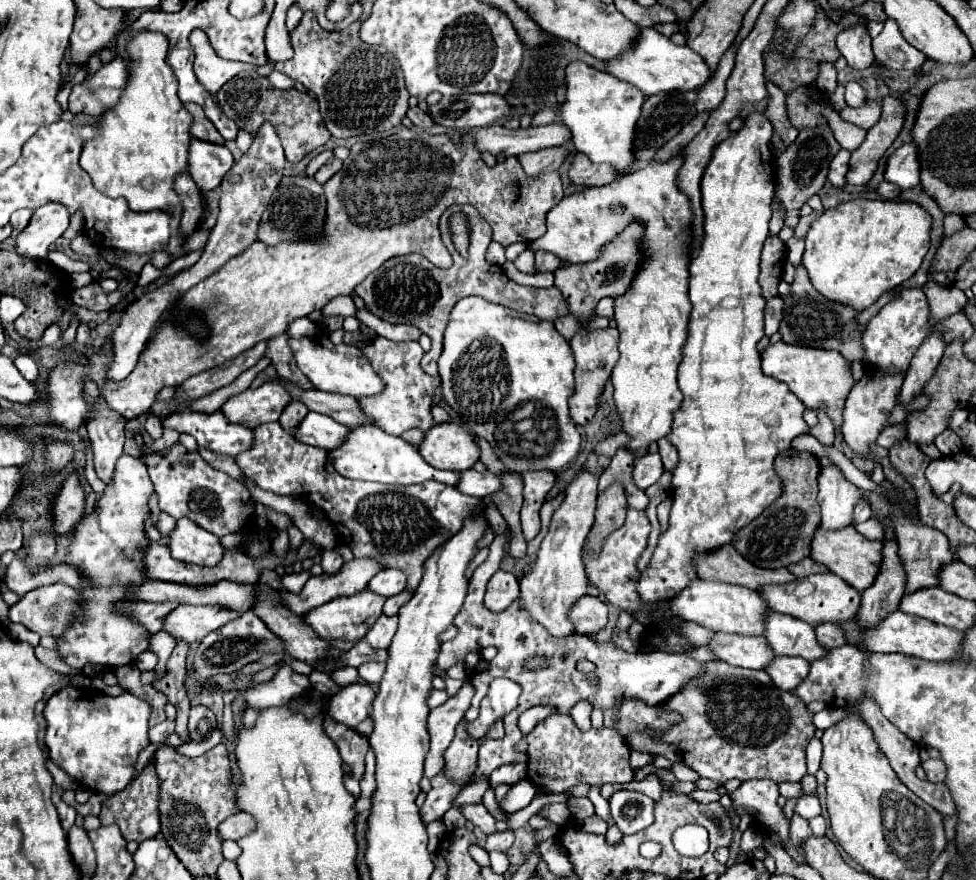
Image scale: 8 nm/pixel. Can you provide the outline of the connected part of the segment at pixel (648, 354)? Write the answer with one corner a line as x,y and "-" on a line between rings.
677,154
665,164
651,162
643,170
617,178
607,186
587,188
585,192
565,196
547,212
547,232
527,244
533,252
551,252
563,262
579,264
597,258
599,248
613,240
627,224
641,220
645,226
641,246
647,258
637,272
631,290
615,300
621,356
611,374
615,386
615,414
621,422
619,428
631,436
625,448
631,452
633,460
645,456
651,442
669,434
671,416
683,400
677,386
677,368
681,364
681,350
687,342
691,314
687,298
691,208
685,194
675,186
681,160
683,154

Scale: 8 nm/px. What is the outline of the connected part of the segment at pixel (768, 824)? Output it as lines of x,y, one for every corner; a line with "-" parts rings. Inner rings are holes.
747,780
731,794
735,808
755,808
761,824
761,832
777,832
781,842
787,840
789,820
783,816
783,810
777,806
779,790
771,780

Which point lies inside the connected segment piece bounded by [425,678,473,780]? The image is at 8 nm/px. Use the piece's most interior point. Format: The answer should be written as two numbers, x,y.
442,721

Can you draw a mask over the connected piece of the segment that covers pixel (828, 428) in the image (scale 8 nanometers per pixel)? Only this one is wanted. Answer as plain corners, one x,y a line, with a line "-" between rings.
825,406
817,410
819,423
809,429
809,434
817,438
821,444
832,446
835,440
835,427
831,419
827,416

